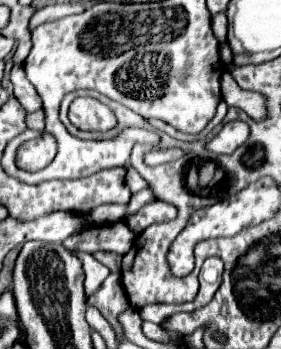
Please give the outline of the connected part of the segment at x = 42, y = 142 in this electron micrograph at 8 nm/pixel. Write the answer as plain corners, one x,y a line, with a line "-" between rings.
44,134
36,140
30,140
18,150
18,164
20,168
38,170
38,168
44,168
48,162
52,162
54,154
56,154
56,140

